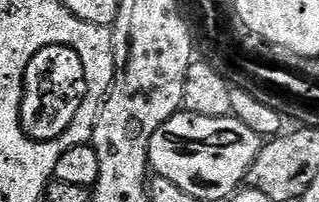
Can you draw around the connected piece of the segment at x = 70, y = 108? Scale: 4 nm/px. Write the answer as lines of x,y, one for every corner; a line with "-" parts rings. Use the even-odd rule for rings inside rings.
45,46
31,59
24,73
21,128
29,139
45,143
58,139
69,127
86,97
86,70
79,53
70,46

